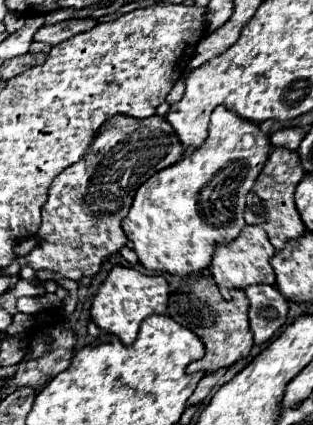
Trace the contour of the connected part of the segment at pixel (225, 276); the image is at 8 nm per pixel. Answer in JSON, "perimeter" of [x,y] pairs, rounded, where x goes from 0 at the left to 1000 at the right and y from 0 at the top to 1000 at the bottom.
{"perimeter":[[[792,529],[773,544],[773,553],[760,562],[748,562],[748,572],[690,581],[690,600],[677,609],[671,638],[677,638],[677,652],[684,652],[709,699],[722,708],[735,708],[735,699],[728,699],[735,680],[786,680],[799,671],[837,671],[837,666],[875,671],[875,638],[863,628],[863,609],[875,595],[882,595],[882,586],[863,576],[856,548],[837,534],[812,534],[812,529]]]}

